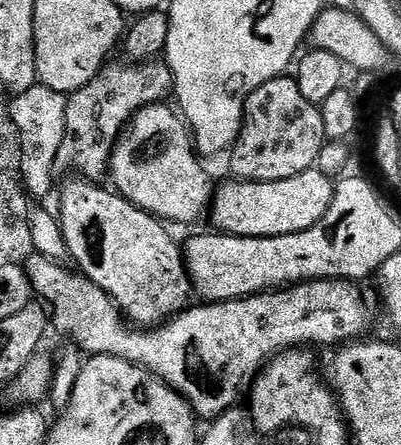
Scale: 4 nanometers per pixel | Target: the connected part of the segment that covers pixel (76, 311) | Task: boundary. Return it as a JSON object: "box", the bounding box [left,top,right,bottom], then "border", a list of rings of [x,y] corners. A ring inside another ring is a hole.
{"box":[24,253,369,420],"border":[[[34,253],[27,262],[24,263],[25,271],[27,276],[31,280],[33,285],[33,293],[48,309],[51,311],[52,321],[55,326],[58,326],[63,333],[69,337],[68,341],[72,345],[76,346],[80,351],[86,355],[92,356],[95,354],[106,354],[107,356],[115,356],[119,360],[127,360],[128,362],[136,362],[137,365],[145,367],[153,373],[156,378],[162,378],[166,384],[177,391],[181,395],[187,405],[193,410],[194,415],[198,419],[212,420],[218,418],[220,414],[226,414],[231,409],[234,409],[238,405],[237,397],[241,393],[248,391],[252,387],[254,378],[258,374],[262,373],[263,367],[270,358],[294,348],[304,347],[305,342],[318,342],[321,346],[329,346],[328,348],[336,347],[338,344],[344,344],[346,342],[352,342],[360,339],[369,330],[369,302],[361,295],[361,290],[356,281],[347,278],[319,278],[315,282],[303,282],[296,286],[288,288],[282,288],[276,292],[266,292],[264,294],[252,294],[250,298],[240,298],[239,300],[231,300],[230,302],[211,302],[208,304],[196,304],[190,305],[188,308],[181,311],[176,318],[169,319],[168,322],[162,322],[160,326],[154,326],[152,328],[138,328],[130,324],[123,317],[117,305],[114,304],[112,299],[109,298],[107,292],[103,288],[96,286],[89,278],[85,277],[82,273],[76,269],[70,268],[68,265],[53,262],[51,259],[45,259],[41,254]]]}

